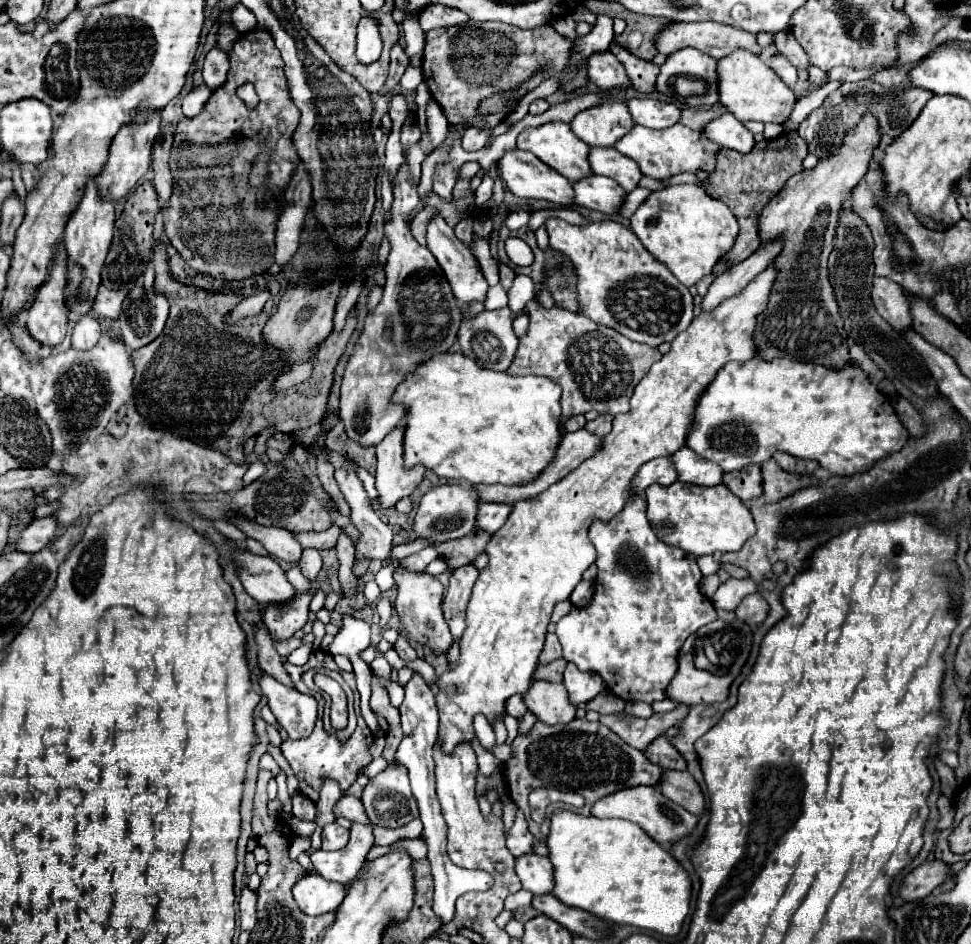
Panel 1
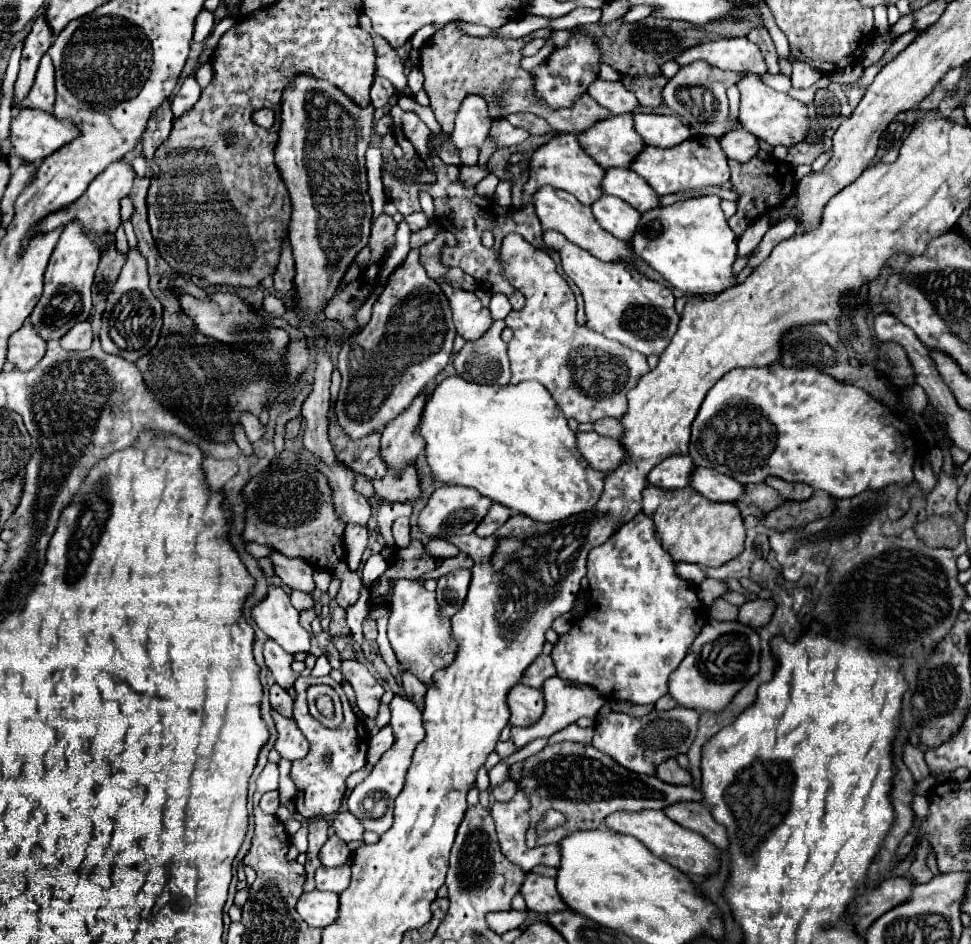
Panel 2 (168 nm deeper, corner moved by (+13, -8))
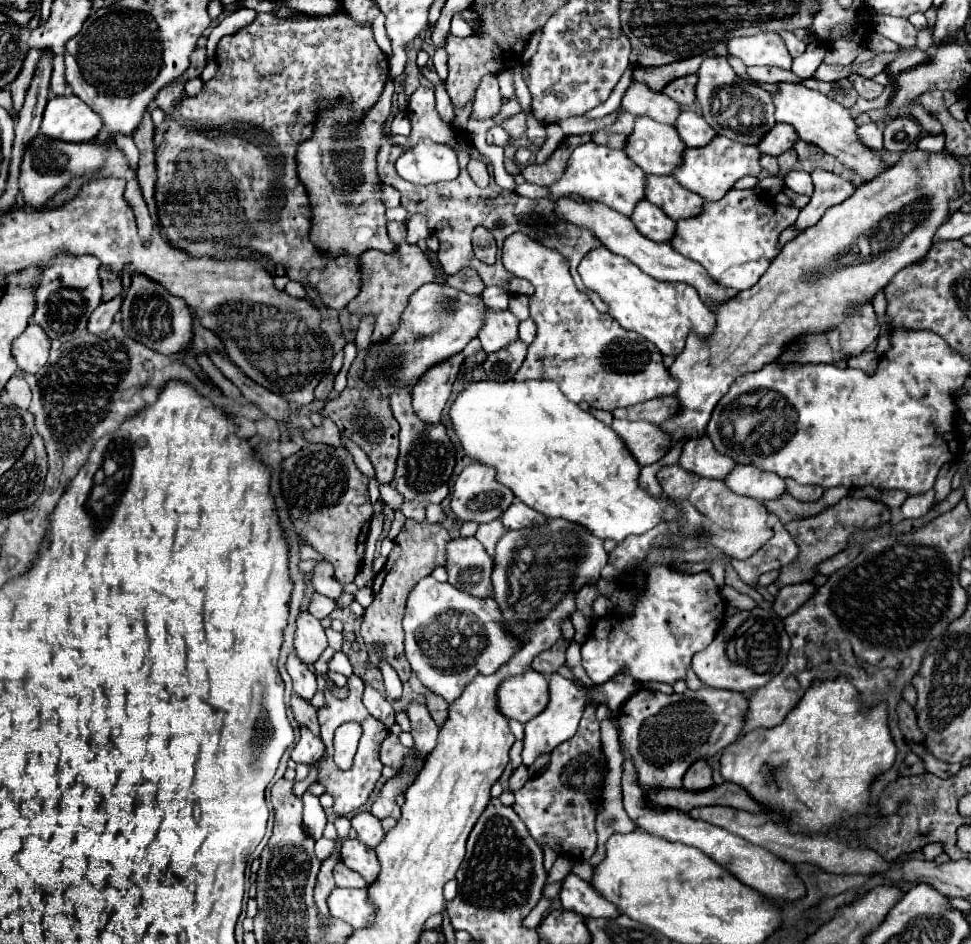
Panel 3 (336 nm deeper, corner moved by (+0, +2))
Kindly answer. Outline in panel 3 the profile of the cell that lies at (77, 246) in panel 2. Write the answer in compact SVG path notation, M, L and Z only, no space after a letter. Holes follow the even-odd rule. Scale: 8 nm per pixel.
M61 253L53 261L51 267L45 269L43 279L37 287L37 309L33 313L33 321L45 329L51 339L69 341L81 335L87 327L89 315L101 303L101 279L99 279L101 263L93 255L73 255Z

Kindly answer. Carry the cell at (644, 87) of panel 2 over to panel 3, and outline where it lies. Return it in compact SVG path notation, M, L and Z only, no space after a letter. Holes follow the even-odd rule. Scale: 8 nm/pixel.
M685 75L681 79L673 79L671 83L667 83L661 93L677 101L679 105L691 105L695 101L695 83L697 75Z

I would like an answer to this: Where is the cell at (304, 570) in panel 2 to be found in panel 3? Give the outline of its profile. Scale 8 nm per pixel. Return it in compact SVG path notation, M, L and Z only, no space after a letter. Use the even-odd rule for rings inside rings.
M317 561L313 575L311 575L311 585L315 587L317 593L337 599L341 595L341 585L333 577L333 565L329 561Z

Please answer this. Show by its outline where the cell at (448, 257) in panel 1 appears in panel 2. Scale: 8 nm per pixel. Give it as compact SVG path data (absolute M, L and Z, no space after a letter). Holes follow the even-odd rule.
M442 285L450 307L454 311L454 325L460 337L466 341L480 339L492 327L492 315L488 309L480 305L480 299L462 289L454 289L452 285Z

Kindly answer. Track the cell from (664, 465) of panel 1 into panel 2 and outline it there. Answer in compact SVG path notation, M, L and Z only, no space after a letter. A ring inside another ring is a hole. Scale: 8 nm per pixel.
M688 455L666 457L660 465L656 465L656 467L650 471L648 483L656 485L656 487L662 487L662 489L688 487L694 467L696 467L696 465L694 465L694 461L692 461Z

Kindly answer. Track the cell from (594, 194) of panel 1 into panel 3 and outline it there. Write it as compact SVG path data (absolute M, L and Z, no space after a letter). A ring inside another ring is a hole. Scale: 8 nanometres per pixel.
M641 199L635 205L631 221L639 229L639 233L651 241L669 241L673 237L675 221L669 219L659 207L649 203L647 199Z

